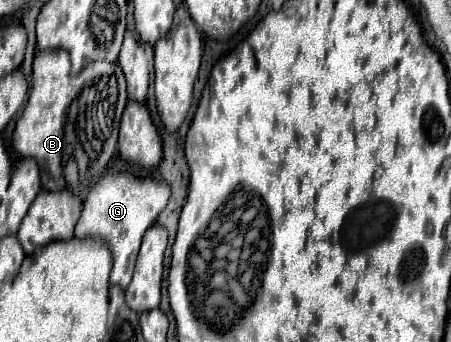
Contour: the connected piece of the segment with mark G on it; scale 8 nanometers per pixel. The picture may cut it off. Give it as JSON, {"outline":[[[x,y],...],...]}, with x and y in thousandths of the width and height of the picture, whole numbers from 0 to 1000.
{"outline":[[[286,503],[233,509],[197,556],[180,637],[166,667],[166,696],[224,696],[242,713],[251,749],[246,830],[277,842],[290,825],[299,754],[308,743],[313,696],[330,661],[339,661],[348,626],[370,602],[375,544],[366,532],[344,532],[330,520],[299,520]]]}

